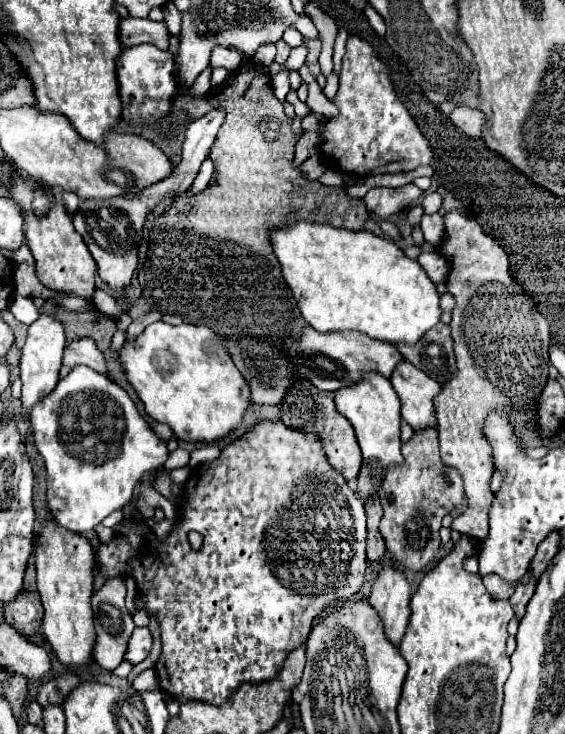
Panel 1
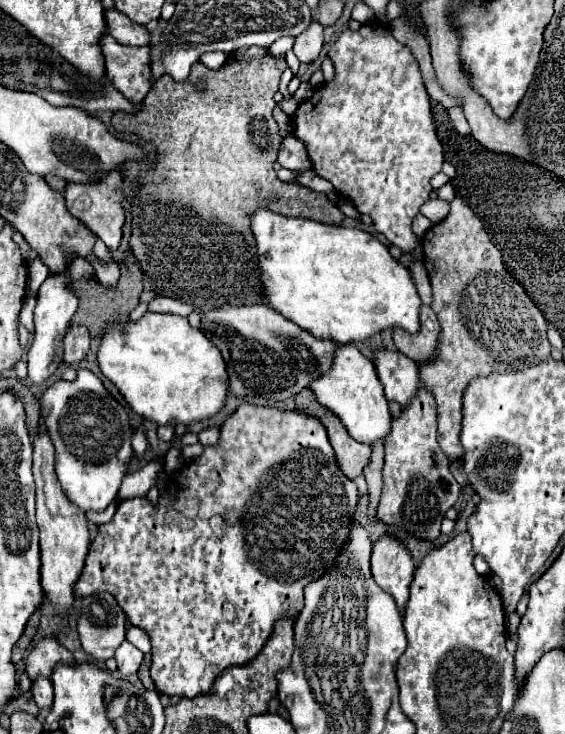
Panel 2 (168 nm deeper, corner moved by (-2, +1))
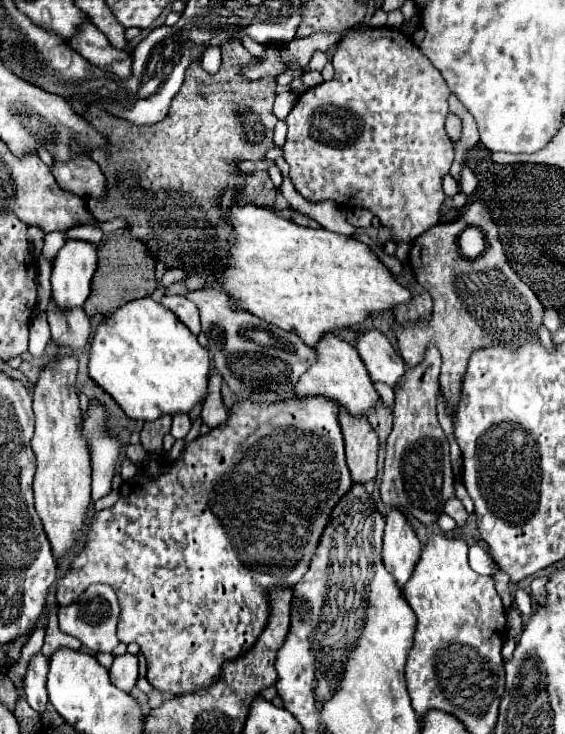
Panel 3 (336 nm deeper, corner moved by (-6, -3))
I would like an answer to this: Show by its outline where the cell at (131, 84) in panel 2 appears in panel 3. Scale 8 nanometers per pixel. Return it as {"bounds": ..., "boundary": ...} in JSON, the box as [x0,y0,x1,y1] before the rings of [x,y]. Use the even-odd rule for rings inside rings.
{"bounds":[68,22,132,78],"boundary":[[[86,22],[82,26],[82,32],[76,34],[76,38],[68,40],[68,44],[78,50],[88,62],[94,66],[108,70],[120,78],[130,78],[132,76],[132,54],[126,50],[114,48],[104,34],[92,26],[92,22]]]}

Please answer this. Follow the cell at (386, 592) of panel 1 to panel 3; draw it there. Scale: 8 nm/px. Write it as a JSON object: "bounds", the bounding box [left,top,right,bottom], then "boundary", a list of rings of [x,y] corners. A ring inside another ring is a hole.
{"bounds":[382,510,420,586],"boundary":[[[390,510],[384,528],[382,560],[398,586],[404,586],[420,560],[420,540],[398,510]]]}

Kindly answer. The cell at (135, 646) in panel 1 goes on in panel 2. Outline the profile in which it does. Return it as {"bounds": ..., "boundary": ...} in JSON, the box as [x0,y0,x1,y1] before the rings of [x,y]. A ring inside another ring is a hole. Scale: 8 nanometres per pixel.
{"bounds":[114,640,144,676],"boundary":[[[124,640],[124,642],[118,646],[116,654],[114,654],[116,664],[118,664],[118,672],[120,672],[122,676],[136,674],[138,668],[140,668],[140,664],[142,664],[142,656],[144,656],[144,654],[142,654],[136,646],[132,646],[130,642]]]}

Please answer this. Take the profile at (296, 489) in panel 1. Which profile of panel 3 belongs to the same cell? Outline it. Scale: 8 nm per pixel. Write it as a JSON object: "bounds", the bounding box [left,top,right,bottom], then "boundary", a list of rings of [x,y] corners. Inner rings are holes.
{"bounds":[56,396,352,696],"boundary":[[[320,396],[306,398],[306,400],[292,398],[278,404],[254,404],[248,400],[238,402],[232,406],[226,424],[210,430],[206,436],[198,436],[188,448],[182,450],[178,460],[162,462],[162,474],[158,480],[152,480],[146,468],[142,466],[134,478],[122,484],[120,500],[116,502],[116,506],[94,514],[86,536],[86,546],[74,558],[72,570],[58,582],[58,592],[56,592],[58,604],[70,606],[90,584],[100,582],[100,584],[112,586],[120,602],[118,638],[140,644],[140,650],[148,662],[146,678],[156,690],[178,696],[178,694],[194,692],[198,688],[208,688],[216,684],[222,674],[222,664],[246,654],[264,632],[264,626],[268,624],[268,618],[272,612],[268,588],[294,588],[304,578],[304,574],[308,572],[310,560],[318,548],[318,542],[324,534],[324,528],[330,522],[330,514],[334,506],[352,488],[352,478],[344,460],[344,442],[342,442],[342,432],[340,432],[336,414],[338,414],[338,404],[324,400]]]}

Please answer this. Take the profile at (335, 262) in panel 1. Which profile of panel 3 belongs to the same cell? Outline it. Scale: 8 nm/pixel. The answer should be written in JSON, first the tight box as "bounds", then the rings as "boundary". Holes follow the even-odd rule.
{"bounds":[220,202,412,346],"boundary":[[[244,202],[232,204],[230,224],[234,226],[234,242],[230,248],[228,268],[220,276],[222,288],[242,308],[278,328],[296,332],[308,346],[316,346],[316,342],[320,342],[326,332],[354,328],[374,314],[392,312],[394,306],[412,302],[410,290],[400,286],[394,274],[374,254],[374,250],[354,236],[342,236],[324,228],[300,226],[272,210]]]}

